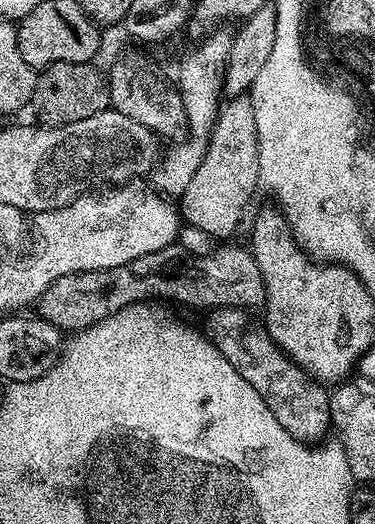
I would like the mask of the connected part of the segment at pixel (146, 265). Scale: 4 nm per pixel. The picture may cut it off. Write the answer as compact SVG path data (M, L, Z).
M220 244L209 254L187 258L184 254L172 254L172 246L158 252L146 252L130 264L122 264L109 270L91 270L58 276L50 288L41 292L34 303L35 313L42 320L54 324L61 332L85 330L96 322L111 319L114 305L123 308L140 293L158 294L162 298L173 298L184 306L197 306L203 312L217 308L256 308L264 305L264 277L258 272L251 249Z

